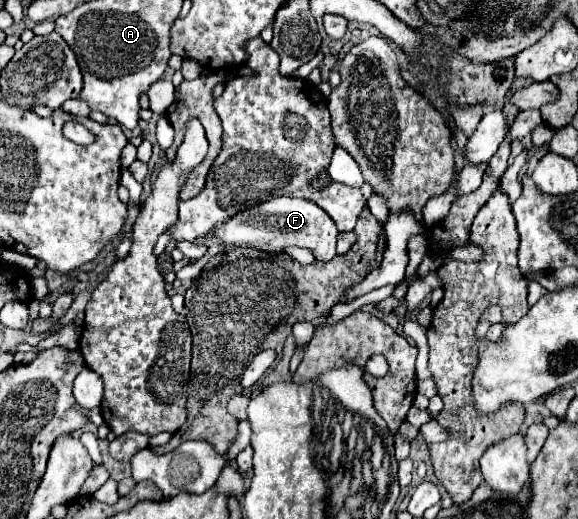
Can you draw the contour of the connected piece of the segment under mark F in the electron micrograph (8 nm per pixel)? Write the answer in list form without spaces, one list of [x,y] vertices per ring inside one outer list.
[[[274,198],[264,204],[258,204],[250,210],[236,214],[236,218],[224,222],[216,228],[216,236],[226,246],[236,244],[254,244],[266,250],[280,252],[286,246],[298,246],[312,250],[316,260],[330,262],[336,256],[336,236],[338,228],[334,226],[332,218],[314,202],[304,198]]]

